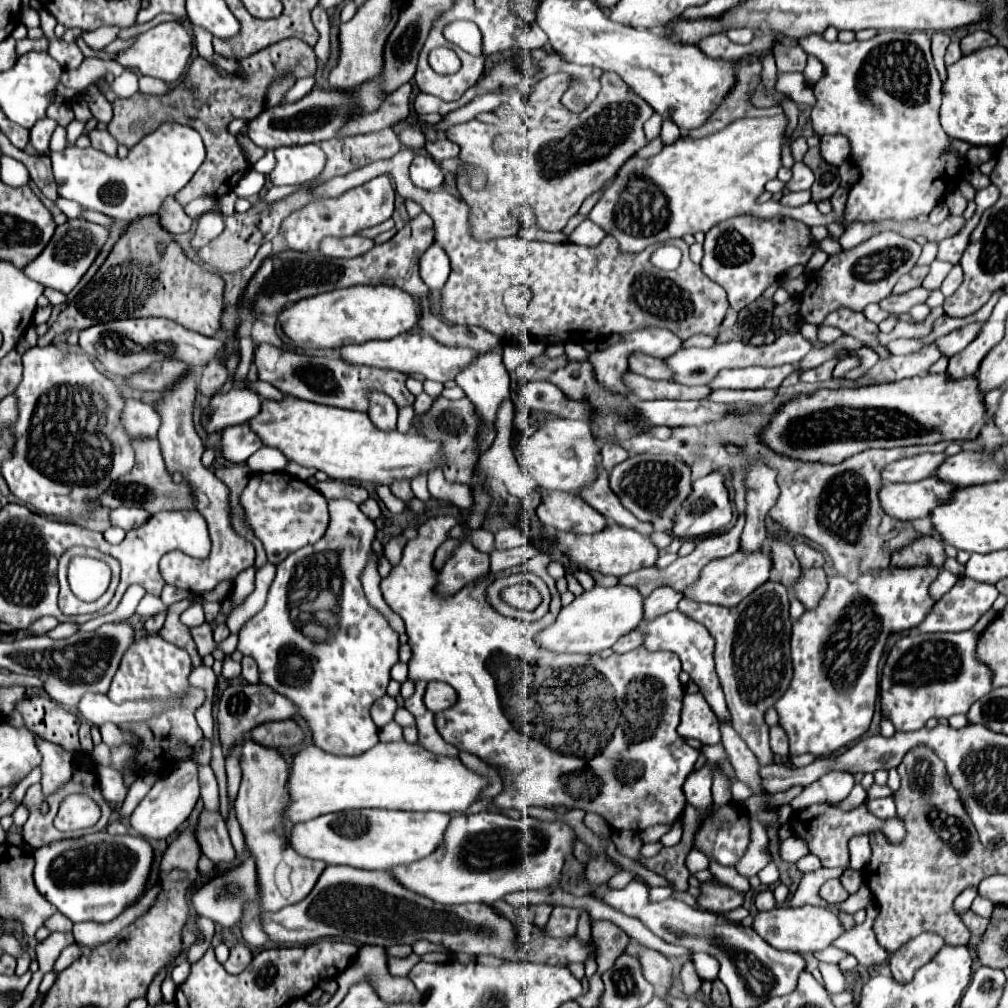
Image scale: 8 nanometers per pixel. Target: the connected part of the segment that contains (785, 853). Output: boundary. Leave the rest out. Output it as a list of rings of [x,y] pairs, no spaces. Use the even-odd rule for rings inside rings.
[[[788,837],[786,841],[782,841],[780,845],[780,857],[786,863],[796,863],[800,857],[808,855],[810,849],[806,847],[806,843],[800,837]]]

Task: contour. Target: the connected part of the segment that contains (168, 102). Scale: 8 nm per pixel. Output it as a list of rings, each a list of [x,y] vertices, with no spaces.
[[[292,37],[292,39],[284,39],[280,43],[274,43],[250,57],[240,59],[238,65],[244,75],[230,73],[226,77],[220,77],[218,71],[204,57],[196,57],[196,59],[192,59],[182,83],[178,83],[166,95],[136,93],[128,99],[116,99],[112,103],[114,117],[108,123],[108,131],[112,133],[112,137],[118,143],[124,143],[126,147],[132,147],[134,143],[138,143],[142,137],[152,133],[164,121],[176,121],[176,123],[190,125],[202,135],[204,145],[206,145],[206,159],[202,163],[202,167],[196,171],[196,175],[176,195],[180,205],[186,205],[192,199],[198,199],[204,195],[222,197],[236,187],[236,183],[248,171],[250,163],[248,163],[244,151],[240,149],[236,137],[226,131],[228,123],[232,119],[246,119],[244,115],[260,115],[266,107],[268,87],[280,77],[282,70],[283,73],[290,71],[294,75],[294,79],[314,75],[316,73],[316,55],[314,55],[314,47],[310,47],[302,39]]]

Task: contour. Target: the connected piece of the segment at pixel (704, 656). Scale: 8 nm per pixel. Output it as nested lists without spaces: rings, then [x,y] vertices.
[[[668,611],[666,615],[660,615],[652,621],[642,621],[636,627],[642,637],[644,637],[644,647],[648,651],[672,651],[678,655],[678,659],[682,661],[682,671],[686,671],[690,675],[690,679],[700,687],[700,693],[706,697],[708,705],[714,709],[714,713],[718,715],[718,719],[730,719],[728,715],[728,707],[724,701],[724,693],[722,687],[718,683],[718,675],[714,671],[714,639],[708,635],[708,629],[704,625],[700,625],[698,621],[690,619],[688,615],[684,615],[682,611]]]

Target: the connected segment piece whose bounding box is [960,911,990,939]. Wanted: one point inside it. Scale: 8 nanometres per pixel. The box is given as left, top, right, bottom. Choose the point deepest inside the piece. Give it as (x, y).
(977, 925)

